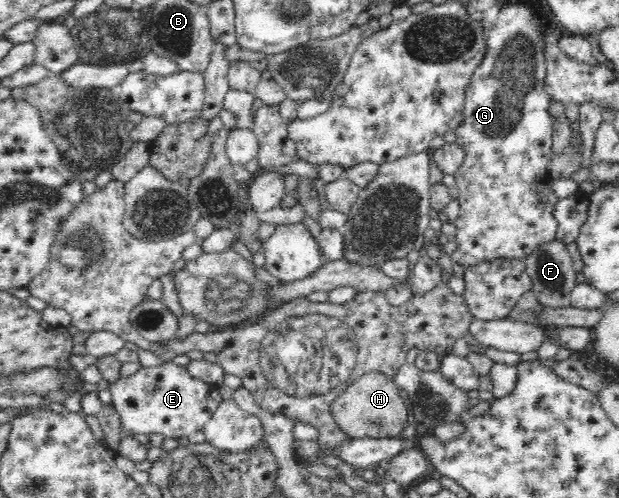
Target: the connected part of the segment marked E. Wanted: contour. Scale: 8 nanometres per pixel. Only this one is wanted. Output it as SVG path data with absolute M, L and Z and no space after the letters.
M173 361L156 367L139 367L131 376L118 376L109 384L112 404L120 415L121 429L128 434L160 433L179 439L203 431L217 407L223 402L217 385L192 377L187 366Z

